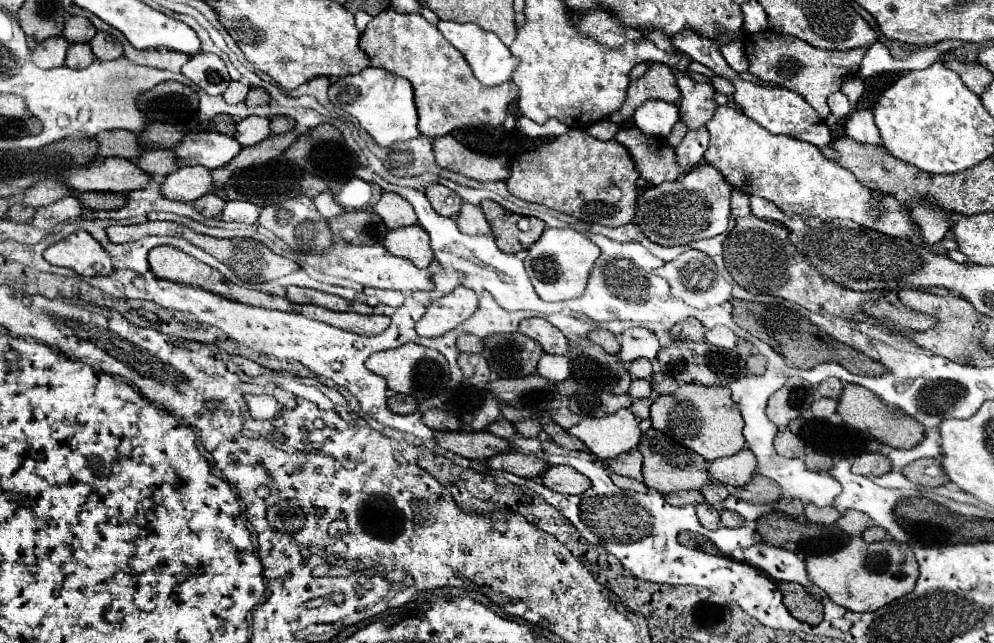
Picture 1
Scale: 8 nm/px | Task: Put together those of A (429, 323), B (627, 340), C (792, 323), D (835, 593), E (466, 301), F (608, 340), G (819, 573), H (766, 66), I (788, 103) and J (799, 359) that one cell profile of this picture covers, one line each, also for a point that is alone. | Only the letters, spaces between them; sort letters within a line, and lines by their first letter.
A E
B
C J
D G
F
H
I

